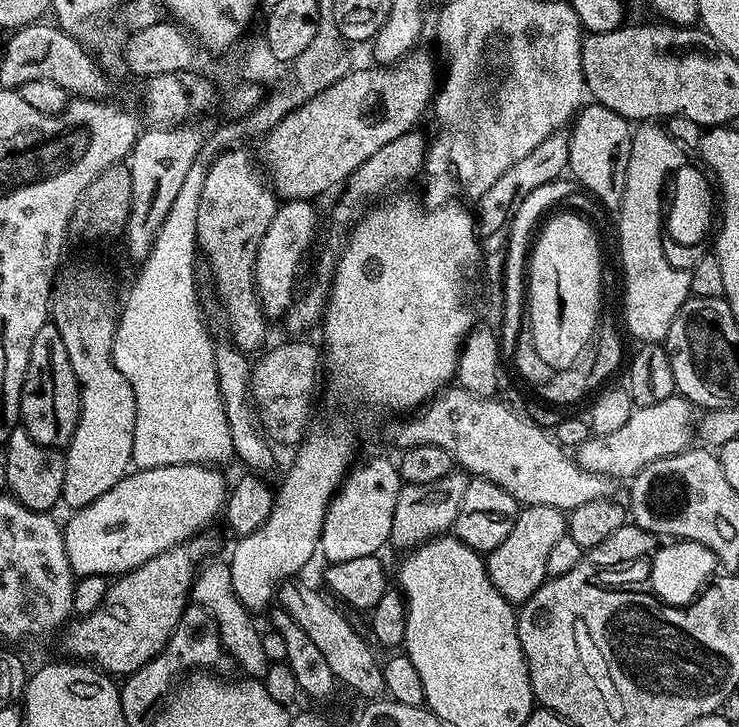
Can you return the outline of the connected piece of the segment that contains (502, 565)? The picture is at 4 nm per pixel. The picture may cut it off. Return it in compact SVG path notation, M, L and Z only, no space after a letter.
M529 504L521 507L520 517L516 519L514 530L506 534L502 546L487 553L488 577L490 582L513 606L526 603L534 593L549 579L546 561L554 550L558 538L565 536L568 530L568 517L554 506L534 506Z

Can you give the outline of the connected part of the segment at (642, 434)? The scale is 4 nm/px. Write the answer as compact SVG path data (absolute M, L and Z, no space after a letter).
M679 394L666 398L666 402L654 402L654 406L633 407L622 430L614 430L614 434L605 436L593 434L586 442L582 442L580 448L575 449L574 459L594 474L610 476L617 482L631 481L638 470L642 470L642 466L689 448L694 440L692 412L694 405Z

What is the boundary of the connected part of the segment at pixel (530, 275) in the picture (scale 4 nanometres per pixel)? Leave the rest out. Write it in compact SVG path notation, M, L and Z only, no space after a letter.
M564 210L561 216L548 220L536 240L526 264L526 324L532 330L532 341L538 355L553 370L570 366L591 340L598 328L600 314L600 240L587 224L589 221L575 211Z

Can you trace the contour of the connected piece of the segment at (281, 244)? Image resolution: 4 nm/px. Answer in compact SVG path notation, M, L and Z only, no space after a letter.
M286 200L277 207L262 242L258 242L256 255L256 297L260 299L260 308L269 321L287 317L288 308L297 295L296 275L300 272L300 263L316 236L316 207L310 200Z

